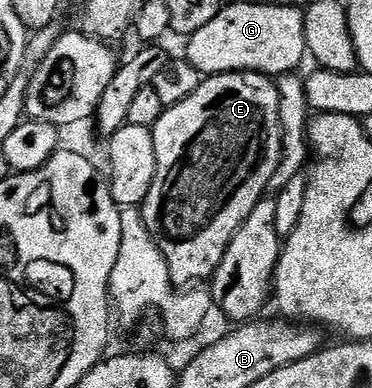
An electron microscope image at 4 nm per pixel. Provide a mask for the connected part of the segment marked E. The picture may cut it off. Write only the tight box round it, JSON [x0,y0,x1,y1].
[142,74,282,287]

